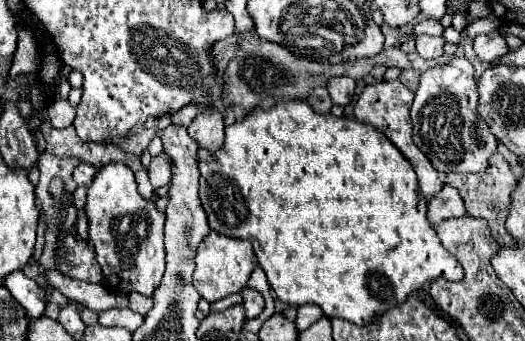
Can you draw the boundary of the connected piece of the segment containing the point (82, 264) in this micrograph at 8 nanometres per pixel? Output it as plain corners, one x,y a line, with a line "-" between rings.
67,234
57,252
57,270
71,278
79,278
91,284
101,284
105,280
101,266
95,260
93,248
85,240
73,240
71,234

